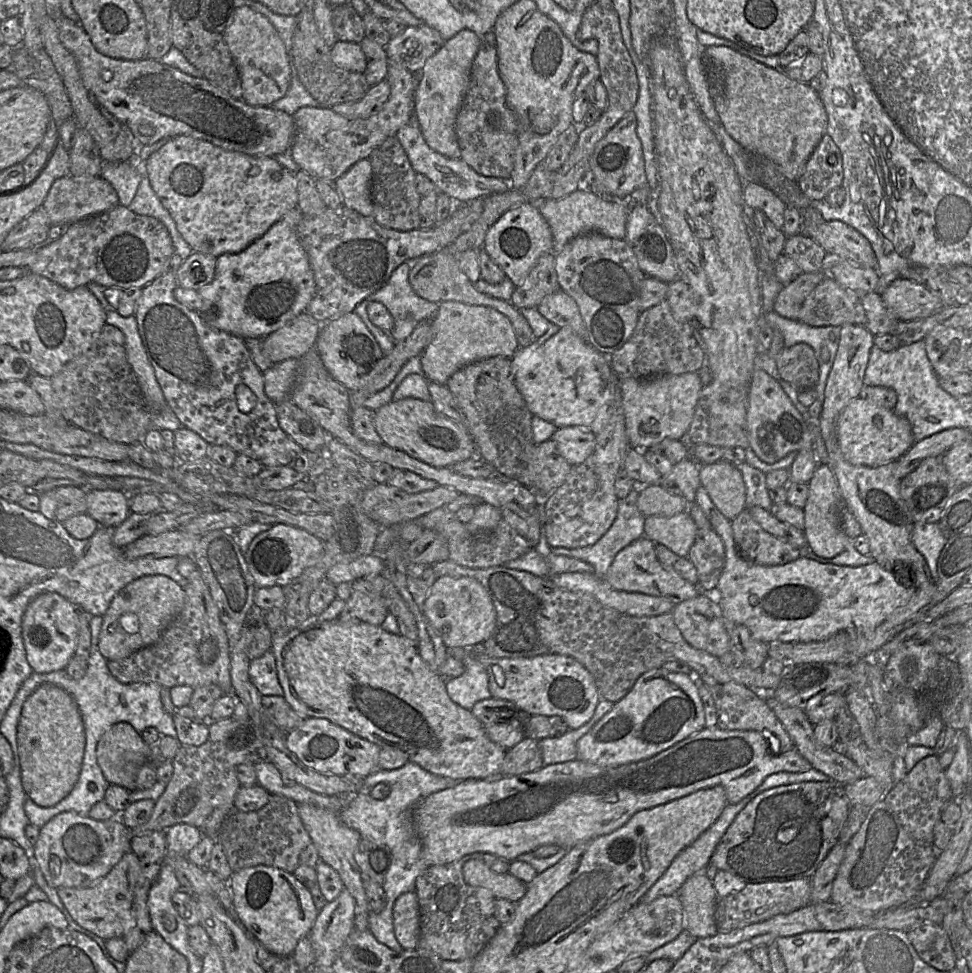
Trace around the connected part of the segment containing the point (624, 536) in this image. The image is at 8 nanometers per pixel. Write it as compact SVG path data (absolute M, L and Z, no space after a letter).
M639 488L619 499L617 516L608 531L594 544L581 548L550 547L555 555L585 561L594 567L594 574L604 577L615 556L623 548L644 536L646 517L637 507Z

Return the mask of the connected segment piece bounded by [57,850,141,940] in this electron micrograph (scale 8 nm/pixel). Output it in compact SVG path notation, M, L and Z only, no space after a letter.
M130 850L120 861L94 886L86 888L60 887L58 895L71 917L84 929L103 940L121 937L134 927L132 914L134 890L141 876L141 867L137 856Z

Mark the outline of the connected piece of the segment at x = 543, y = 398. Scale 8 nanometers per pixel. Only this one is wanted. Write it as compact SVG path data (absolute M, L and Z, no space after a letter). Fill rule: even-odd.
M553 326L529 346L520 347L512 360L513 381L534 416L559 427L580 427L598 434L609 418L609 405L614 400L620 380L614 373L609 356L594 349L569 327Z

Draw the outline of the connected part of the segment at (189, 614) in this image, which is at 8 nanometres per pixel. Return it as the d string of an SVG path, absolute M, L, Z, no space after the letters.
M198 569L188 577L184 587L185 602L181 612L159 639L130 656L109 660L111 675L121 683L157 683L163 688L190 686L193 689L209 684L219 686L225 694L232 693L228 638L208 586Z

